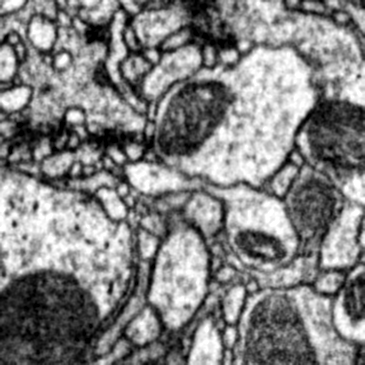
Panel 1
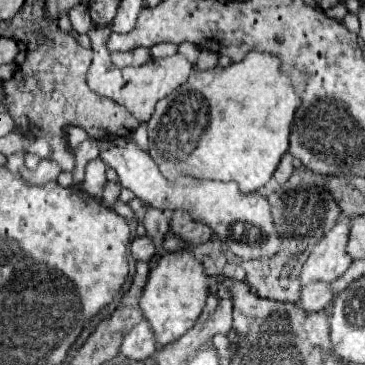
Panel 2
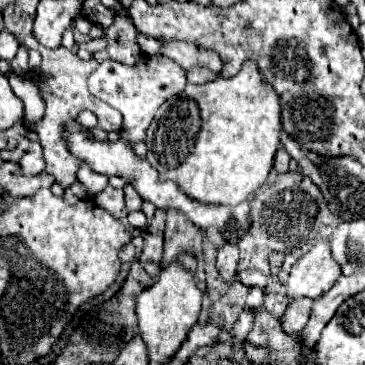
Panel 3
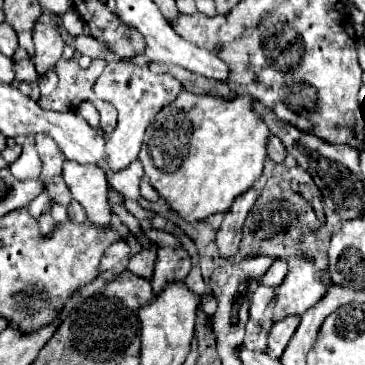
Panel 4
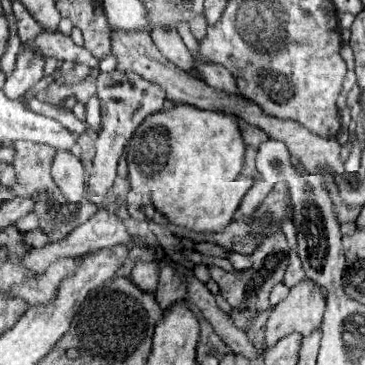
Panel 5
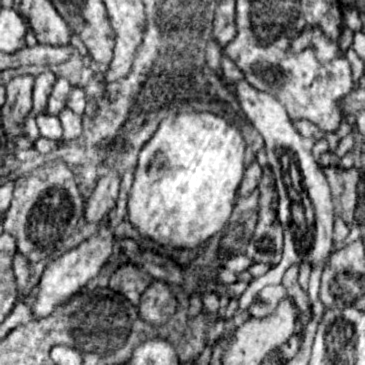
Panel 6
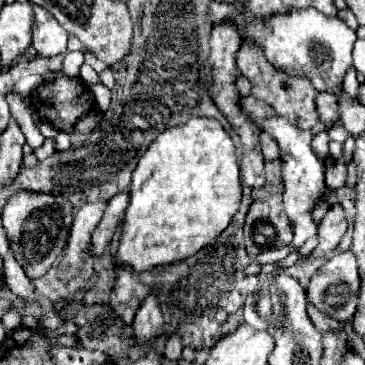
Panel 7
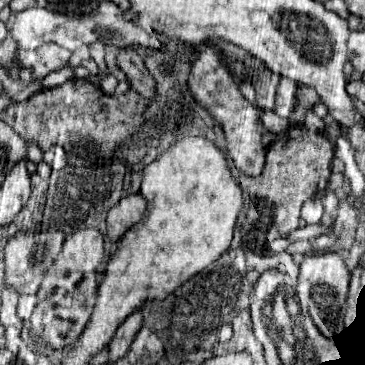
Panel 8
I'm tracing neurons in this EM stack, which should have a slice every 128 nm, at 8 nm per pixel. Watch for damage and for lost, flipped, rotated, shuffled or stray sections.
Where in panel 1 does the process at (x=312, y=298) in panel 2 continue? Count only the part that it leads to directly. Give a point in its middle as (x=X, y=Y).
(x=328, y=283)

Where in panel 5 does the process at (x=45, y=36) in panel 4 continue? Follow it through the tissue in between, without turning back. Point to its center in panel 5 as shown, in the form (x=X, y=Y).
(x=30, y=66)

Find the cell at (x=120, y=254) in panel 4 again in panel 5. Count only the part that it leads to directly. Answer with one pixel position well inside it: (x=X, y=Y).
(x=41, y=328)

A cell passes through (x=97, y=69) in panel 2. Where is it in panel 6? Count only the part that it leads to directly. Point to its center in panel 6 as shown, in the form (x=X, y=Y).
(x=103, y=201)

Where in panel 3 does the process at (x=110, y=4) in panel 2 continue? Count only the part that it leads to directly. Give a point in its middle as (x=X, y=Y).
(x=93, y=11)

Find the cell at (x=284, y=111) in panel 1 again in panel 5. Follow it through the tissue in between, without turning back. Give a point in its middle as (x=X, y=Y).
(x=181, y=160)

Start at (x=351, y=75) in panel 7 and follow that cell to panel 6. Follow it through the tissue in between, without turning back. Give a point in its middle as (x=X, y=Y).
(x=357, y=65)

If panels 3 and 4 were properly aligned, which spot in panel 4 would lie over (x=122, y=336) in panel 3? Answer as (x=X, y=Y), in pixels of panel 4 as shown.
(x=122, y=336)

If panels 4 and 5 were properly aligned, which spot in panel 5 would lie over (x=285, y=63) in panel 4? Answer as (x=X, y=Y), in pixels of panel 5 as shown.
(x=274, y=63)

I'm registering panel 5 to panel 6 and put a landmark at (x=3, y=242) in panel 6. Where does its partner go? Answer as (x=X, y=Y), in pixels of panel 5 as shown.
(x=14, y=242)

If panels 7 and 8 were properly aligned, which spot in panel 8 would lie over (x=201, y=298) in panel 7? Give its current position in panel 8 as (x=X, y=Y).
(x=207, y=308)

